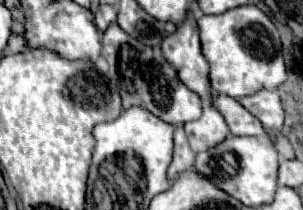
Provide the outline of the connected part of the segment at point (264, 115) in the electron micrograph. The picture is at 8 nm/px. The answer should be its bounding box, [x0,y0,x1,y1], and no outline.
[238,91,284,131]

